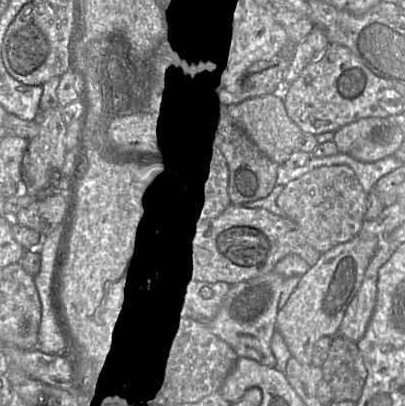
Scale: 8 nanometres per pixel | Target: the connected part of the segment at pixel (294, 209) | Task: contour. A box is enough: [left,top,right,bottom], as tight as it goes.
[276,165,367,254]

